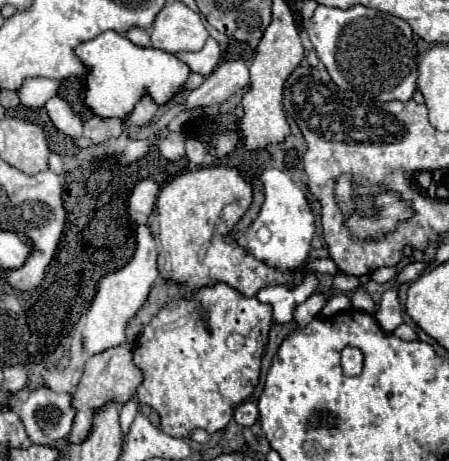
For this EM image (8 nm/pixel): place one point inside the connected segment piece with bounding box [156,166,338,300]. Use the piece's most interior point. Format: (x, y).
(198, 210)

